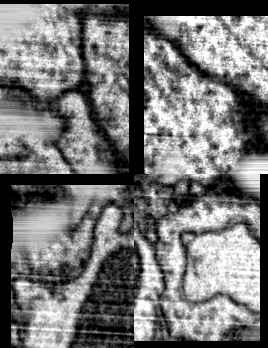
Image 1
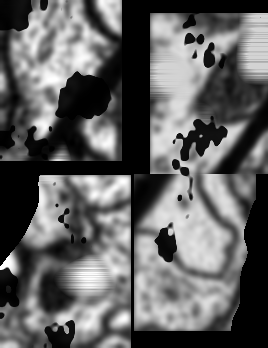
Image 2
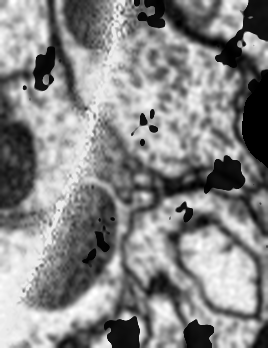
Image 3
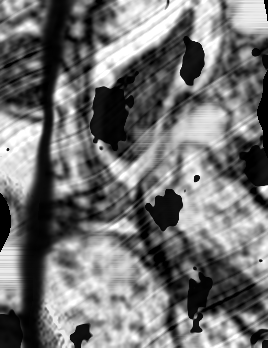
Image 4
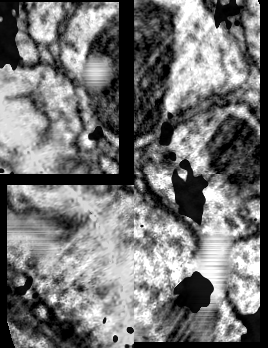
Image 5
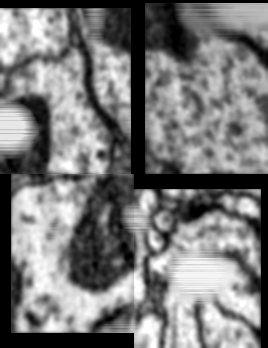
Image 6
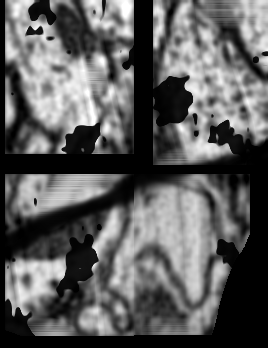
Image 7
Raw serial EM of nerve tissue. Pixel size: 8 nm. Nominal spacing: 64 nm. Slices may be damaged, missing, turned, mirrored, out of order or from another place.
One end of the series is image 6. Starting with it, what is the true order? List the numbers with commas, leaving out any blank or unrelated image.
6, 3, 5, 2, 1, 7, 4

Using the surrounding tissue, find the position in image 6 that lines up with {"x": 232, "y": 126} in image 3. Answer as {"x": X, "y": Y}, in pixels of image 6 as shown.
{"x": 267, "y": 136}

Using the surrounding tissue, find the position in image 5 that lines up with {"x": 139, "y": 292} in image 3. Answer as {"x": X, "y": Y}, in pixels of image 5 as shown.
{"x": 50, "y": 65}

